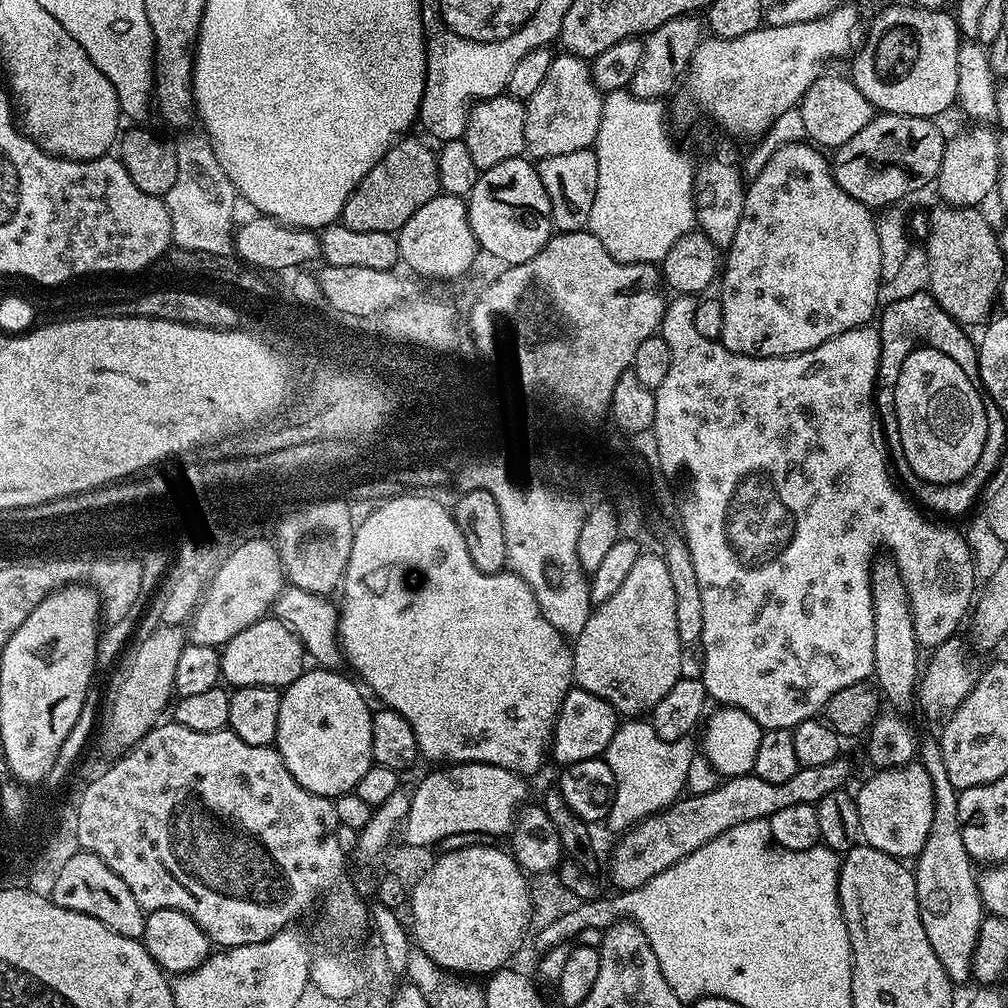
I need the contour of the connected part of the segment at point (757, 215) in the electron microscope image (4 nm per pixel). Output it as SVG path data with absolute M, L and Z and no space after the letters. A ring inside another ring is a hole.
M808 142L787 144L777 148L769 160L755 173L756 176L747 185L742 206L742 222L738 222L738 234L734 234L734 242L726 250L726 263L722 268L722 279L719 281L718 299L722 302L722 334L720 343L727 346L739 356L797 356L806 350L814 350L814 346L822 346L830 338L842 334L851 328L858 328L869 323L872 315L878 312L881 303L880 286L882 283L882 250L879 248L877 217L873 209L862 202L850 198L842 186L832 177L832 165L829 157L819 147Z

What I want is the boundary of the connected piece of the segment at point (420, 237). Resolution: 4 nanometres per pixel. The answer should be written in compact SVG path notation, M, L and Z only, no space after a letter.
M447 194L426 202L422 210L414 210L410 222L400 228L396 241L403 267L408 267L420 276L429 276L432 280L456 280L466 275L478 253L474 230L470 230L468 221L467 203L461 197Z

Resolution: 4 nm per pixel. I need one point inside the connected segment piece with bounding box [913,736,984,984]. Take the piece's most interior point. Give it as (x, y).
(949, 904)

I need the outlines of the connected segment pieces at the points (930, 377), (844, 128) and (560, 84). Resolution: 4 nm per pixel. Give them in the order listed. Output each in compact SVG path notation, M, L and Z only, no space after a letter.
M918 347L902 362L902 374L898 374L898 382L890 391L897 411L903 453L917 479L932 485L954 484L965 479L978 464L987 438L986 400L974 380L966 376L953 358L936 349Z
M821 74L806 90L804 99L798 105L798 111L804 119L805 137L821 149L835 150L850 142L850 138L854 138L854 134L858 134L862 126L870 123L874 109L866 94L862 94L862 90L858 90L858 86L854 86L854 82L847 75L828 75Z
M556 54L552 57L550 74L546 74L546 82L534 90L534 94L526 101L526 142L527 155L532 158L543 158L554 154L574 154L574 150L592 148L596 142L598 128L602 122L602 106L605 93L596 85L587 59L571 54Z

